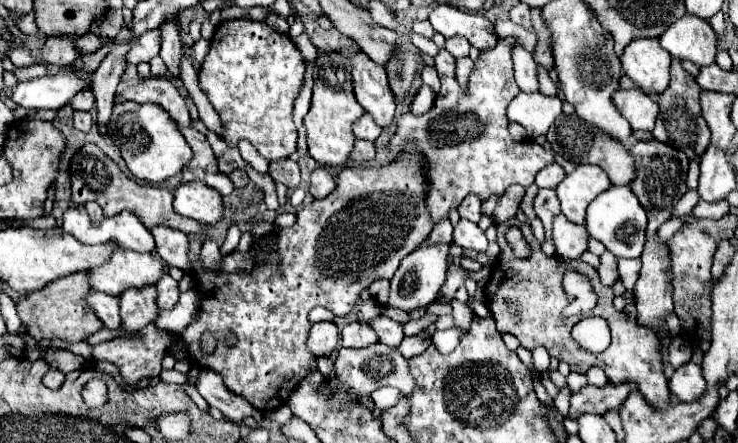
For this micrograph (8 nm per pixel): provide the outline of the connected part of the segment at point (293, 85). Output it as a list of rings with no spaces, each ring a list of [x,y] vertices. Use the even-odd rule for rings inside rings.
[[[225,20],[213,34],[211,50],[199,70],[199,84],[221,118],[223,140],[231,148],[239,140],[249,140],[265,160],[273,162],[295,152],[297,130],[291,112],[303,74],[305,62],[287,34],[275,32],[265,22]]]

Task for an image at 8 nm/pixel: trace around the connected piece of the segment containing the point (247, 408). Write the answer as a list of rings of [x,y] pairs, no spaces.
[[[201,370],[199,372],[197,390],[207,400],[207,404],[211,408],[221,410],[223,416],[231,422],[241,424],[247,416],[255,418],[257,422],[261,422],[261,418],[263,418],[263,414],[257,408],[253,408],[249,402],[245,402],[245,398],[227,390],[225,384],[221,382],[221,376],[213,374],[211,370]]]

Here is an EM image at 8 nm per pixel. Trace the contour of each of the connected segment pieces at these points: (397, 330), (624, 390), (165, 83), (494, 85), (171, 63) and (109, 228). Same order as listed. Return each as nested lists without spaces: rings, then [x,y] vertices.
[[[379,314],[379,316],[371,318],[369,326],[375,330],[379,342],[383,342],[387,346],[399,346],[401,340],[403,340],[403,328],[401,328],[401,324],[391,320],[385,314]]]
[[[587,384],[571,396],[571,410],[567,416],[575,420],[585,412],[603,414],[605,410],[617,410],[621,406],[621,402],[629,396],[629,392],[633,392],[633,390],[635,390],[635,386],[605,384],[603,388],[597,388],[597,386]]]
[[[147,78],[141,80],[137,86],[125,90],[117,100],[125,102],[125,100],[133,100],[133,102],[153,102],[153,104],[161,104],[173,120],[181,122],[181,124],[189,124],[189,110],[181,98],[181,94],[177,92],[177,88],[171,84],[171,80],[167,78]]]
[[[499,40],[493,48],[483,50],[465,90],[453,74],[455,58],[449,52],[439,50],[435,56],[435,68],[441,78],[441,90],[433,108],[421,116],[407,112],[397,120],[397,132],[389,144],[391,160],[399,158],[407,142],[413,142],[421,150],[421,156],[427,162],[425,176],[429,184],[425,202],[435,224],[449,216],[449,210],[457,208],[465,196],[475,194],[479,200],[487,200],[491,196],[501,198],[511,184],[521,184],[525,188],[531,186],[535,182],[535,174],[555,162],[557,154],[553,150],[547,152],[537,142],[515,142],[509,136],[505,112],[507,104],[519,92],[513,78],[511,48],[513,40]]]
[[[175,18],[165,20],[161,26],[161,52],[159,56],[167,64],[173,76],[179,76],[179,56],[181,56],[181,38],[179,38],[179,22]]]
[[[71,206],[63,216],[63,230],[79,238],[83,244],[107,244],[115,242],[127,250],[151,252],[155,248],[151,232],[139,222],[135,214],[121,212],[113,218],[103,218],[101,222],[91,222],[85,208]]]

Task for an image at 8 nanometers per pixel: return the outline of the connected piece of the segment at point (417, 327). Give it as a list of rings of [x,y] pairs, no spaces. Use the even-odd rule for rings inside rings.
[[[424,315],[419,319],[412,319],[404,324],[405,336],[413,336],[419,332],[424,331],[429,325],[436,322],[436,315]]]

